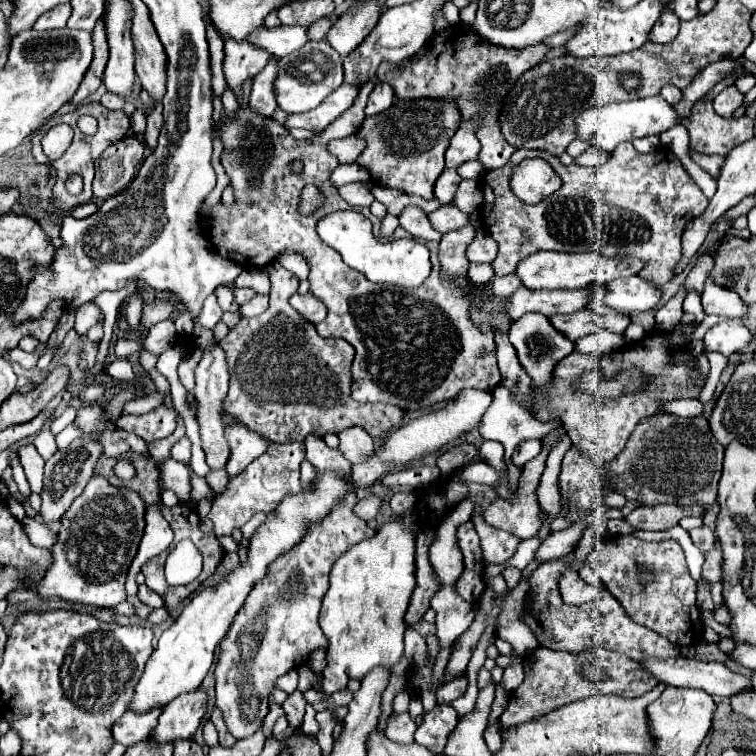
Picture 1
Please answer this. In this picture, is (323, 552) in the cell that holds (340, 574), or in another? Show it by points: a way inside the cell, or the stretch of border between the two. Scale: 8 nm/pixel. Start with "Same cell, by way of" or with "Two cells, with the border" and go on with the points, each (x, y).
Two cells, with the border (326, 651), (328, 640), (323, 634), (323, 629), (318, 619), (323, 598), (328, 590), (331, 568), (355, 544), (374, 536), (376, 530)

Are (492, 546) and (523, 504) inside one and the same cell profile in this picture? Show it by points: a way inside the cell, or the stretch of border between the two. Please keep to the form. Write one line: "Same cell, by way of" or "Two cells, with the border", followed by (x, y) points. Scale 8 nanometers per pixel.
Two cells, with the border (481, 515), (483, 517), (483, 520), (487, 524), (490, 524), (493, 528), (498, 528), (499, 530), (511, 533), (513, 536), (520, 538), (522, 541)

